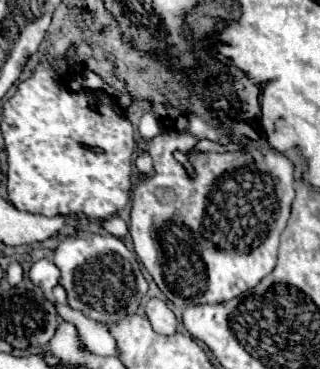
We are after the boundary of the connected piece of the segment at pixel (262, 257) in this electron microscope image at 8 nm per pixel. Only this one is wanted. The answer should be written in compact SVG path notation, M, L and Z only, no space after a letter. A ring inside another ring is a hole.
M199 114L189 116L189 124L183 130L167 128L161 124L161 134L151 140L137 140L139 152L147 152L153 158L153 174L133 188L131 224L135 252L141 258L147 272L153 276L159 290L179 308L193 304L217 304L231 300L265 278L277 262L277 248L283 228L287 226L291 204L295 198L295 164L291 158L277 150L265 150L259 146L245 146L237 152L199 152L195 144L199 140L213 140L217 144L229 144L231 134L217 122ZM173 152L187 154L193 166L193 176L187 174Z

